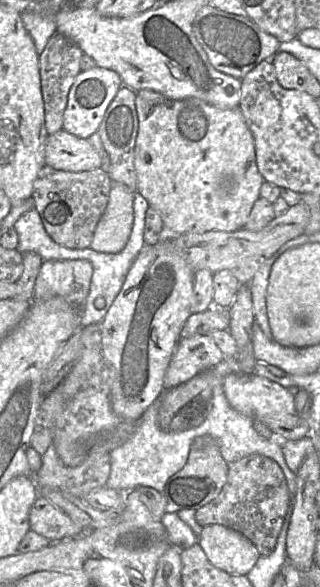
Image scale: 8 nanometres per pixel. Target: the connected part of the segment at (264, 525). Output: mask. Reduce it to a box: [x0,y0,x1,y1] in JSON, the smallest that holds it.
[195,454,289,556]

